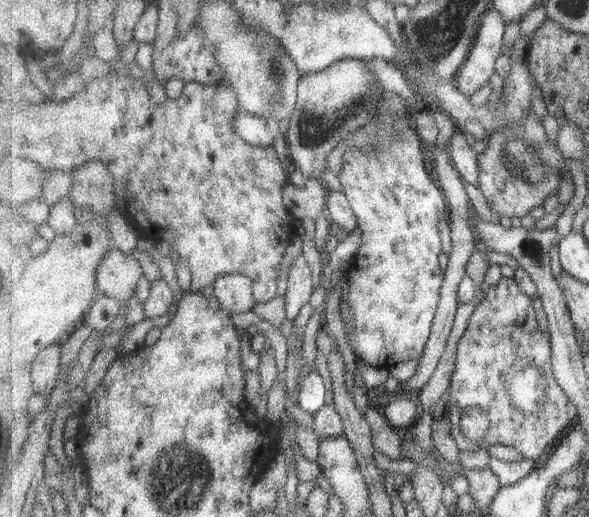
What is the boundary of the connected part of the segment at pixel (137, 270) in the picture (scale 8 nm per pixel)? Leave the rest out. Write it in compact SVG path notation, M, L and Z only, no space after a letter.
M115 247L96 268L96 285L101 295L124 302L137 294L142 274L140 260L131 252L126 254Z

